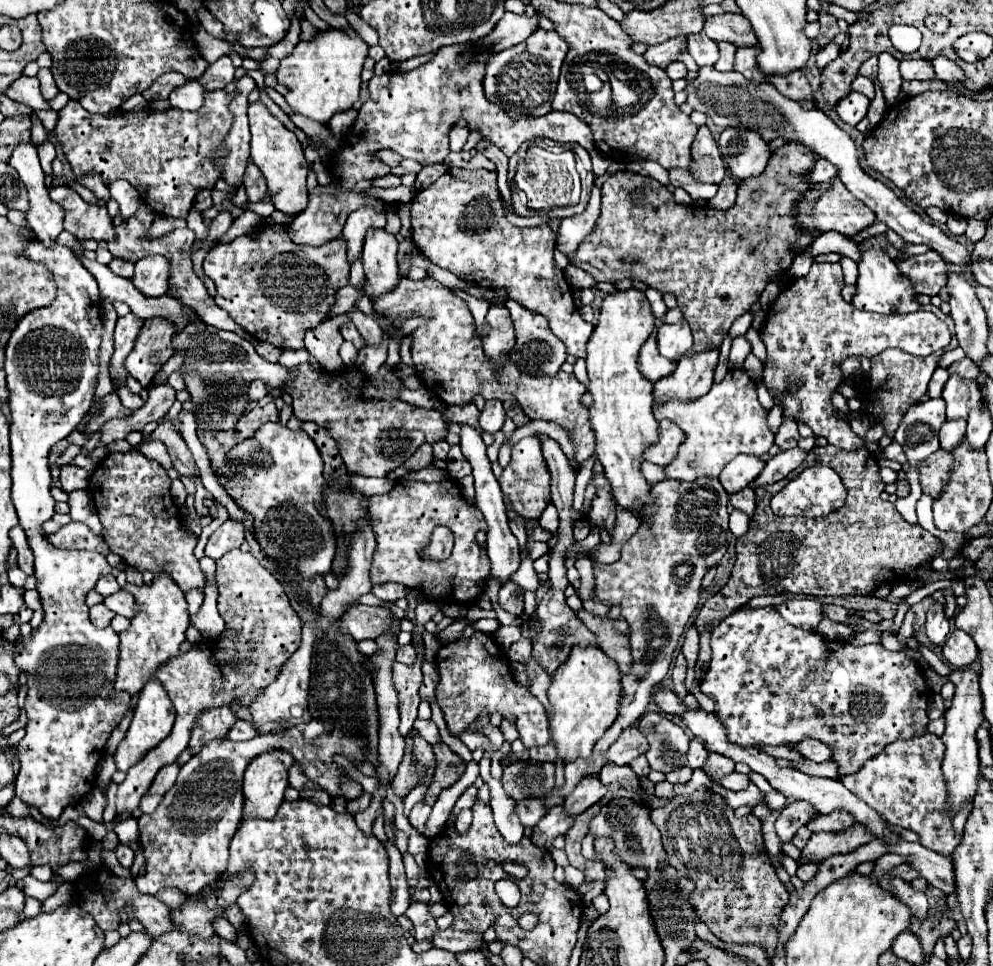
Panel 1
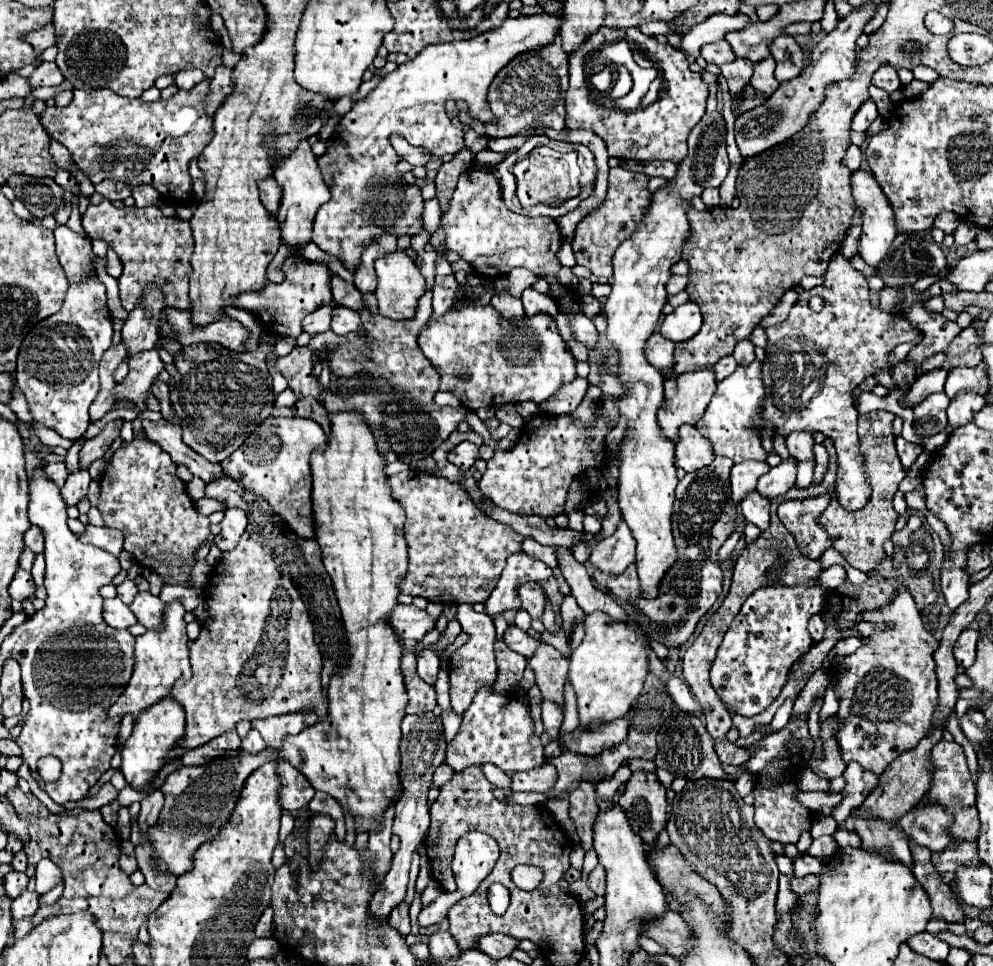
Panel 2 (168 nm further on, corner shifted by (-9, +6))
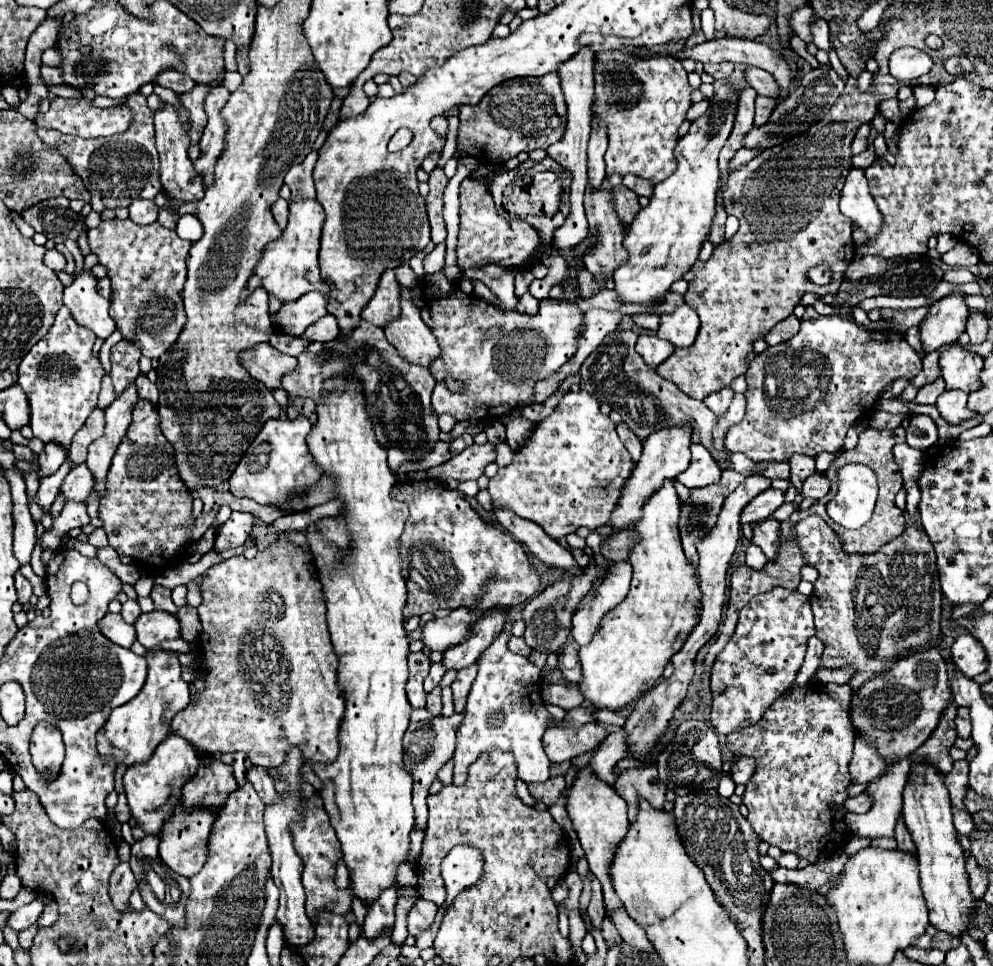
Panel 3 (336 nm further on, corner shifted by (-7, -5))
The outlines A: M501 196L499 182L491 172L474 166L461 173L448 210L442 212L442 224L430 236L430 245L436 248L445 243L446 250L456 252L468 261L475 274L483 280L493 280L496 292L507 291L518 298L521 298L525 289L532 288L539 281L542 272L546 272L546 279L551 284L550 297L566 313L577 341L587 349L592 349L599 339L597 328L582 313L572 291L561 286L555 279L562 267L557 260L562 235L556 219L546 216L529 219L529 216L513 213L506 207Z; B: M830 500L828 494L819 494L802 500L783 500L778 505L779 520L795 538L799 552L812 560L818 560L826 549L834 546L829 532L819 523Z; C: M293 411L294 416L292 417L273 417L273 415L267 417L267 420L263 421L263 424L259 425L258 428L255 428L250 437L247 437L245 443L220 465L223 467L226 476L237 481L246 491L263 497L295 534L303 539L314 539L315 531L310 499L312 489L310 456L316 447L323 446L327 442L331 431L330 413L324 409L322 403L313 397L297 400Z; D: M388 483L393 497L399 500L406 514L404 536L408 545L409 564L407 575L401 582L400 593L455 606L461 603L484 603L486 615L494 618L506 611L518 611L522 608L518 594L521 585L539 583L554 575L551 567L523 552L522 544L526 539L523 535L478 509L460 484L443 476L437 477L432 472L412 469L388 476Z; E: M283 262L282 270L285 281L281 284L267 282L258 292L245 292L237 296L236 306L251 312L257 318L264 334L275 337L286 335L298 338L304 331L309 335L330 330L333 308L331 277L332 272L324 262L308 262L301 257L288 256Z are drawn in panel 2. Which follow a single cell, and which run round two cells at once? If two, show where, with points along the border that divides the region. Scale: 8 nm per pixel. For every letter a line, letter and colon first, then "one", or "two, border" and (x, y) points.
A: two, border (539, 276), (526, 268), (514, 267), (503, 277), (493, 280)
B: one
C: two, border (294, 416), (312, 418), (327, 436)
D: two, border (522, 552), (514, 552), (506, 559), (496, 584), (484, 602)
E: two, border (332, 302), (321, 305), (310, 312), (301, 322), (302, 331)

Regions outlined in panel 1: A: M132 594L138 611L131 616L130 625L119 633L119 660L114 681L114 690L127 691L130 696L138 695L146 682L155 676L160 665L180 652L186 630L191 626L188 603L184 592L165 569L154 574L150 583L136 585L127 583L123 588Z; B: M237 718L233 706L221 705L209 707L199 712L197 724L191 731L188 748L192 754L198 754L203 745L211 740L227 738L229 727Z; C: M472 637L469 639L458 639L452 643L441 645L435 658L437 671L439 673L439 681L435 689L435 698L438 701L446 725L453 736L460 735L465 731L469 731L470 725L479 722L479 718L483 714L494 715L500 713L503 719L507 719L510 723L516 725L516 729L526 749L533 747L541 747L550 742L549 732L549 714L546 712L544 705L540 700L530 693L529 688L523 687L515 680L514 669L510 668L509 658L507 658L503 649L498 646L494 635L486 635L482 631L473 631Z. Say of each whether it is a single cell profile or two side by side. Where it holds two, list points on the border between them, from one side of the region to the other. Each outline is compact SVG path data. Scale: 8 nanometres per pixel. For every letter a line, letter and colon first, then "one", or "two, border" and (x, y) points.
A: one
B: one
C: one

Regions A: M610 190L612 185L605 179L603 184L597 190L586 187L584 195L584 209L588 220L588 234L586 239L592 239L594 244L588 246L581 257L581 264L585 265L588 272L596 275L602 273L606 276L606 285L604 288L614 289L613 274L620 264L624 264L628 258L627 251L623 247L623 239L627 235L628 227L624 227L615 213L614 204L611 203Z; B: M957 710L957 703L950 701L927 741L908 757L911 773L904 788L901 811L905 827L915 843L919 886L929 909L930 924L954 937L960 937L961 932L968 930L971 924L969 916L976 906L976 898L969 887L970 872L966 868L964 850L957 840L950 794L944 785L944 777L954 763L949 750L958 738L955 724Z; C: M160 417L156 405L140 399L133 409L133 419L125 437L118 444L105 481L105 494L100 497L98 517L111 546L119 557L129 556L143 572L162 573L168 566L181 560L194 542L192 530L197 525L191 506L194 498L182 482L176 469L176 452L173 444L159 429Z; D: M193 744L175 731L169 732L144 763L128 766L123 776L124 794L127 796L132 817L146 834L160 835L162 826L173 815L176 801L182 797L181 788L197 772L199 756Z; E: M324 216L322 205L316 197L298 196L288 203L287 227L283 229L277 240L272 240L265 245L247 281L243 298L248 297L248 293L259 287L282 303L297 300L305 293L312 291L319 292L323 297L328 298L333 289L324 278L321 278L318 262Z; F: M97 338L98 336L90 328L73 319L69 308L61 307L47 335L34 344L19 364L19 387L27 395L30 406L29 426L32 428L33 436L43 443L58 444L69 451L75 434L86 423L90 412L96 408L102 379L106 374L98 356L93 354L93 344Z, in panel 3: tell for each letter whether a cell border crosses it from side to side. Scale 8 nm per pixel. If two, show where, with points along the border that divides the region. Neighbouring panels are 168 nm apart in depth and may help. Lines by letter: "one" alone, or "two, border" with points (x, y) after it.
A: one
B: two, border (911, 768), (917, 762), (929, 763), (943, 777)
C: one
D: one
E: one
F: one

